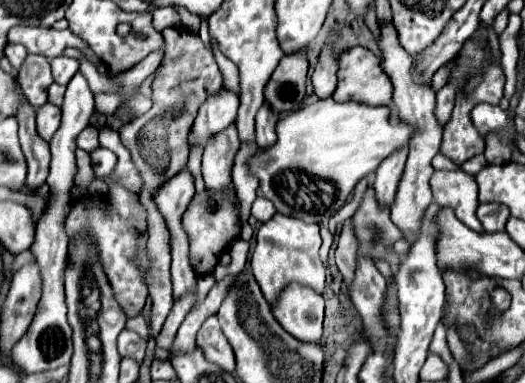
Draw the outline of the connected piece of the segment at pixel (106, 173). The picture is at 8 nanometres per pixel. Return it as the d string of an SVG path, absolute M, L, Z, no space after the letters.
M96 147L92 153L90 153L90 159L92 159L92 169L94 169L94 177L100 177L100 179L110 179L114 167L116 167L116 155L110 151L110 149L104 149L104 147Z

